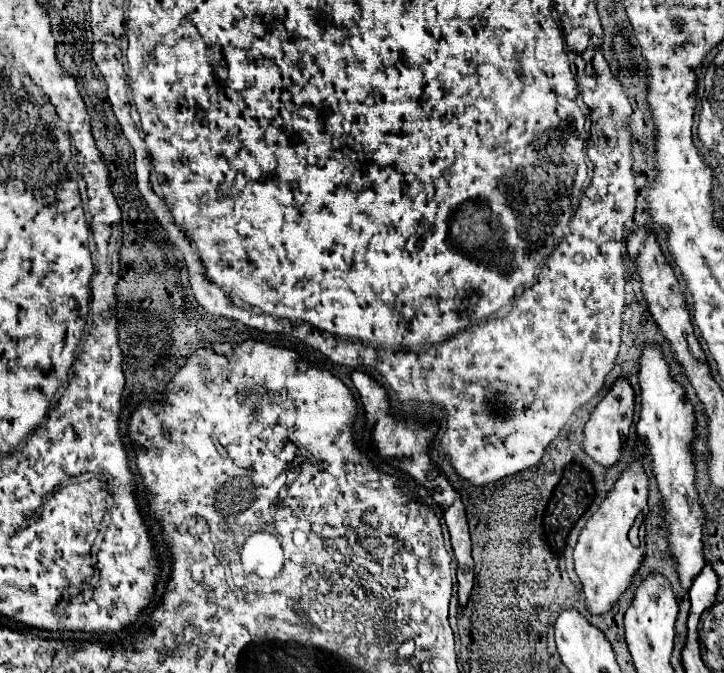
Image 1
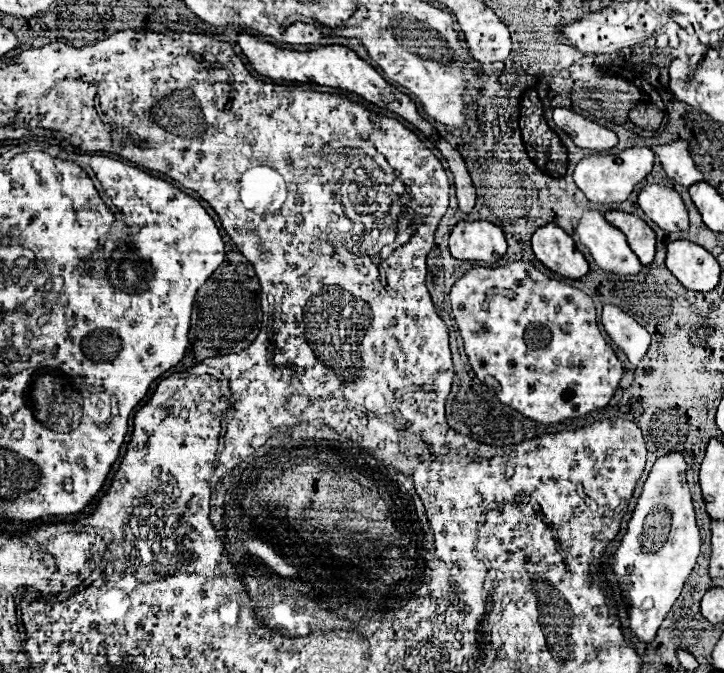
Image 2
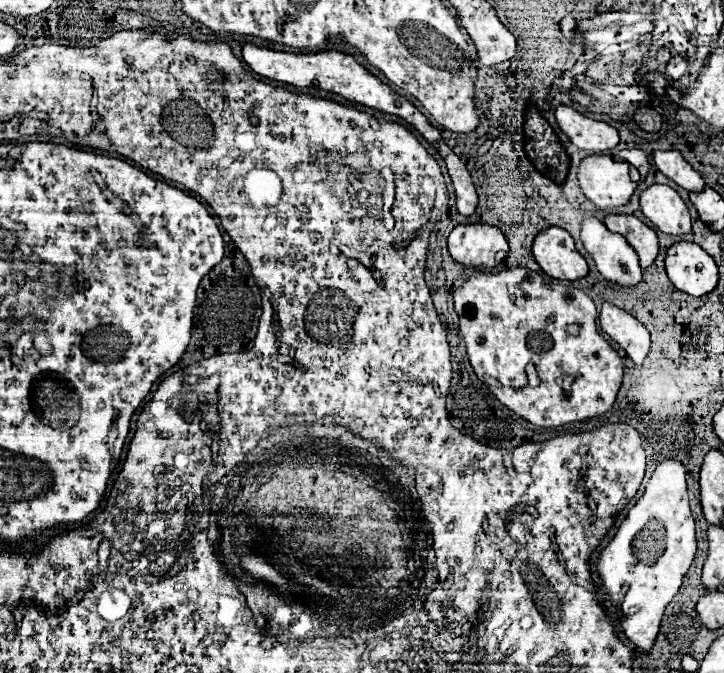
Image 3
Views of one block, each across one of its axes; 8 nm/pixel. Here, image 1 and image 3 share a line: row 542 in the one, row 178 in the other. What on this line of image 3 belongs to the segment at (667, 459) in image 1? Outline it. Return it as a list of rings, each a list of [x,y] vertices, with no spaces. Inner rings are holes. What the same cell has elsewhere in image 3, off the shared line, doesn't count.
[[[654,150],[654,162],[662,174],[666,174],[688,192],[700,192],[704,188],[702,176],[692,170],[692,166],[678,150]]]

